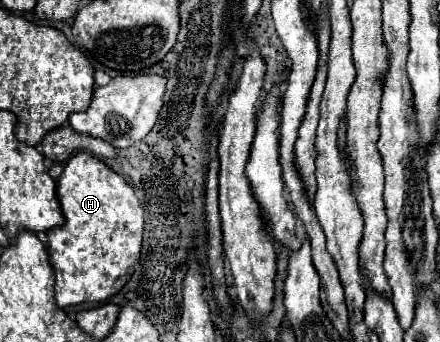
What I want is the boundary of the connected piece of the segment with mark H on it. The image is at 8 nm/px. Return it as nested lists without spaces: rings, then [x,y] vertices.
[[[90,153],[70,157],[58,179],[58,199],[66,225],[48,231],[50,263],[56,273],[56,303],[60,307],[104,303],[122,291],[140,259],[144,229],[142,205],[124,177]]]

